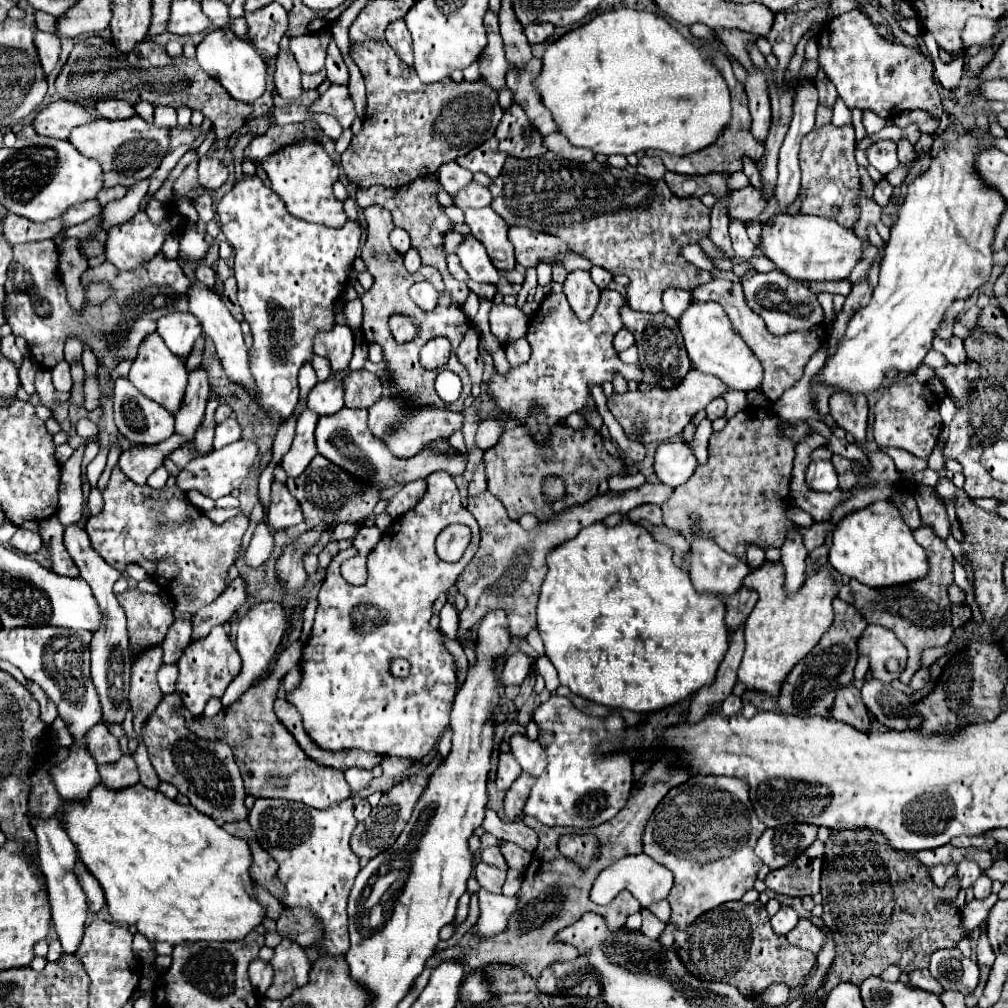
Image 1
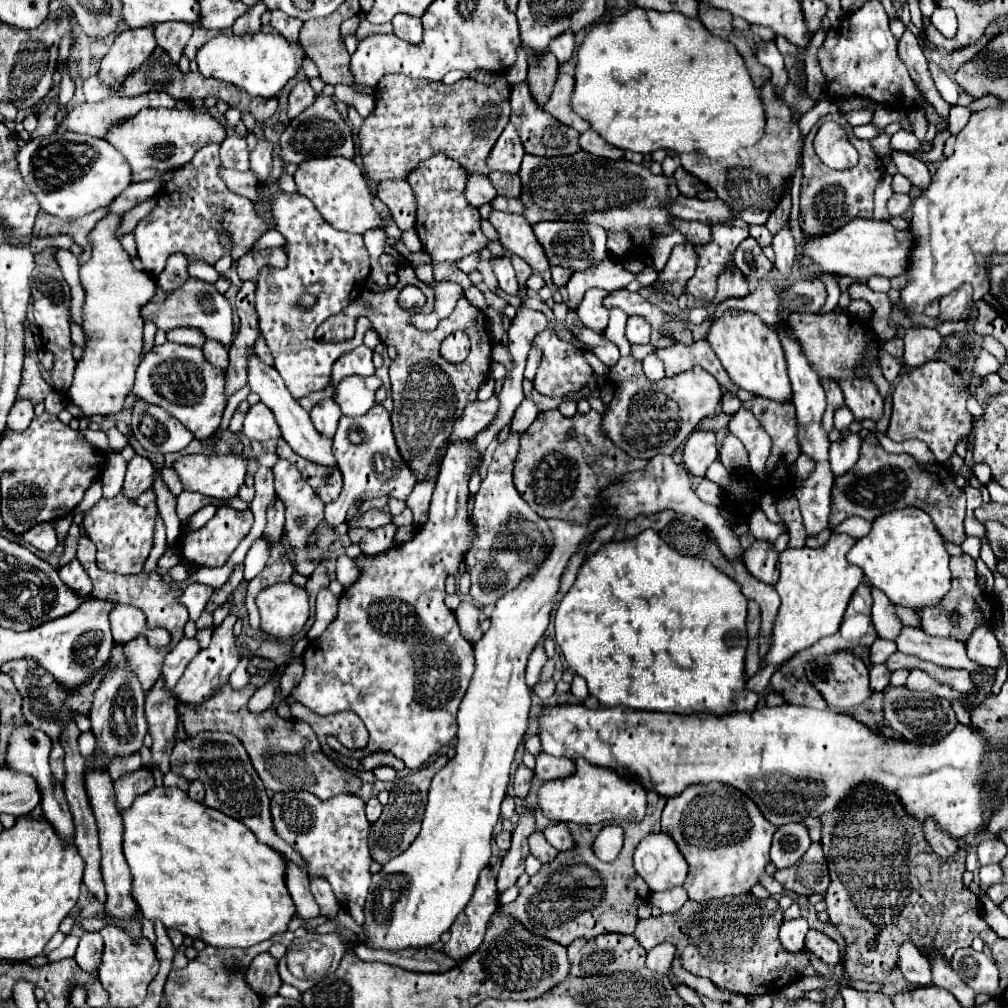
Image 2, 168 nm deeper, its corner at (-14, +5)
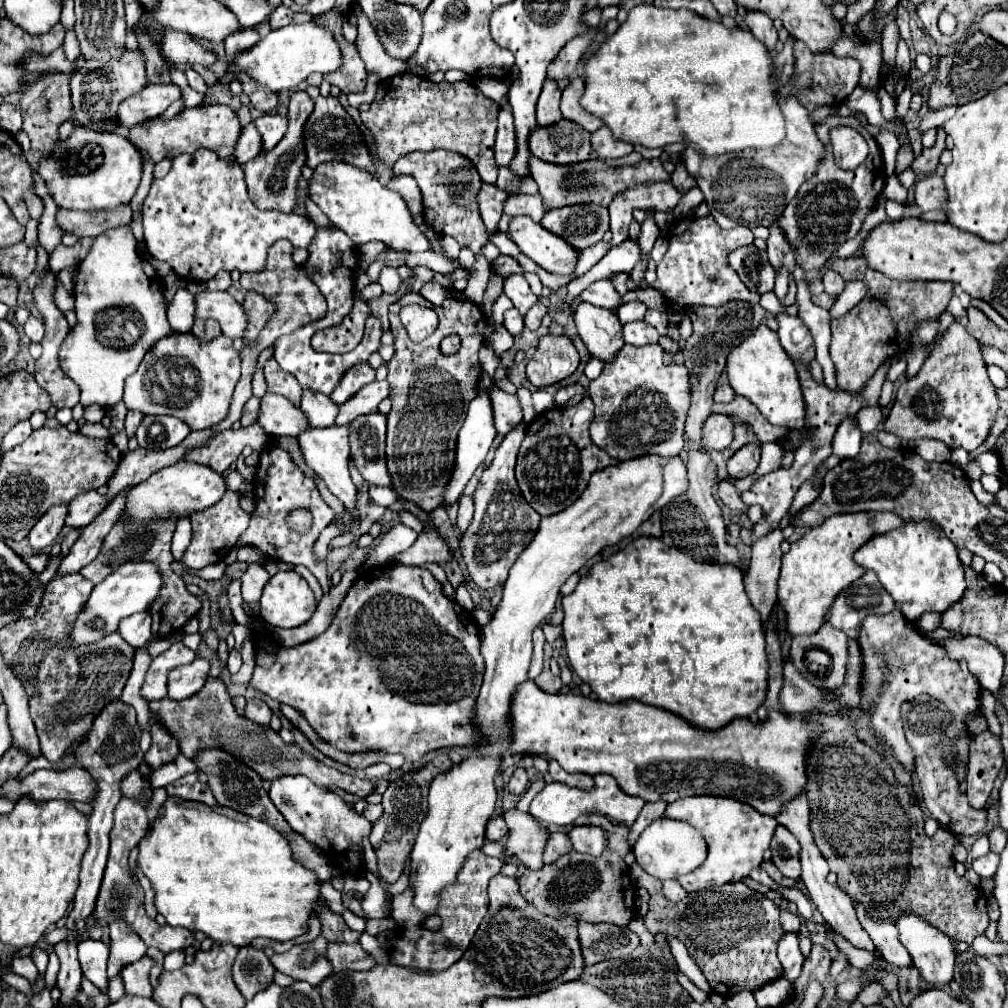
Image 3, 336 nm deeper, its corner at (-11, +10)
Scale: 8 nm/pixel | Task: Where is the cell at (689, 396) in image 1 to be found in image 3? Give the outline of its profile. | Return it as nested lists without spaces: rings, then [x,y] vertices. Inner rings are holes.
[[[625,344],[619,350],[619,356],[605,364],[599,378],[589,382],[589,396],[595,402],[595,420],[591,422],[591,440],[599,444],[599,448],[607,450],[609,456],[619,460],[631,460],[645,454],[657,456],[679,456],[685,440],[685,420],[691,406],[691,382],[685,366],[679,364],[663,364],[661,354],[663,348],[657,344],[641,347]]]

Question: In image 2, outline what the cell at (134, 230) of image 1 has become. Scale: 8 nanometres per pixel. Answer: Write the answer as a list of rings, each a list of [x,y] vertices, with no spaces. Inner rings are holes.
[[[206,145],[202,149],[198,149],[198,153],[192,157],[190,163],[186,163],[184,167],[176,169],[172,179],[168,183],[164,183],[162,191],[158,193],[156,199],[156,207],[146,215],[146,219],[142,219],[134,231],[136,237],[136,245],[138,245],[138,255],[144,263],[144,269],[152,275],[158,277],[166,265],[166,259],[174,253],[182,253],[188,257],[188,261],[204,261],[208,265],[216,265],[216,261],[224,255],[226,245],[220,241],[222,235],[230,237],[230,255],[232,259],[240,259],[242,255],[246,255],[248,251],[254,249],[256,241],[270,229],[274,229],[272,223],[264,221],[256,209],[254,203],[242,195],[232,193],[226,183],[220,177],[220,157],[218,157],[218,147],[220,145]]]

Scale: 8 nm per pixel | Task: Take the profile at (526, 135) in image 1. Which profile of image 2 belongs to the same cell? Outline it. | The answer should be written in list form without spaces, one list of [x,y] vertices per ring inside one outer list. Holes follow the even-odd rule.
[[[526,81],[510,87],[510,107],[512,107],[510,121],[514,123],[526,153],[540,155],[540,157],[562,157],[562,155],[574,155],[580,151],[580,145],[578,145],[580,133],[576,129],[560,123],[558,119],[550,117],[546,111],[538,109],[538,105],[534,105],[534,99],[530,97],[530,89],[528,89]]]

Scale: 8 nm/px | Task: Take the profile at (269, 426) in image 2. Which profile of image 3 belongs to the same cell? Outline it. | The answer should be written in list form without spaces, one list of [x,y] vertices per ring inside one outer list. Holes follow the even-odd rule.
[[[267,392],[261,398],[259,420],[257,424],[269,436],[297,436],[299,430],[307,428],[309,422],[303,416],[301,408],[293,406],[287,398]]]

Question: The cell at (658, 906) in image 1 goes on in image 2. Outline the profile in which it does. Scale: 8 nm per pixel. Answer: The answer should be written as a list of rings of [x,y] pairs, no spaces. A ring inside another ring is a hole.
[[[672,887],[672,889],[664,891],[664,893],[654,893],[650,897],[650,903],[654,907],[660,907],[662,913],[672,913],[678,907],[682,907],[686,901],[688,901],[688,893],[686,893],[684,887]]]

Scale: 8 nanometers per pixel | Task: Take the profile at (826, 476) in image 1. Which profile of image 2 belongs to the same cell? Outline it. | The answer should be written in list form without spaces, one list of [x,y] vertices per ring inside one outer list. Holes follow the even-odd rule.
[[[842,431],[842,441],[830,445],[830,465],[834,475],[842,475],[848,469],[852,469],[852,465],[860,457],[860,445],[862,445],[862,437],[858,433]]]

